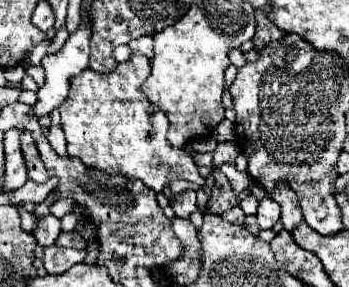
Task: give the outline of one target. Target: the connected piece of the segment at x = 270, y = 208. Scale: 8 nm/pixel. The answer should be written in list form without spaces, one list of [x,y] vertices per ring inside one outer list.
[[[264,198],[258,206],[258,214],[256,214],[256,220],[258,220],[258,228],[260,230],[270,230],[280,218],[280,206],[272,200],[272,198]]]

